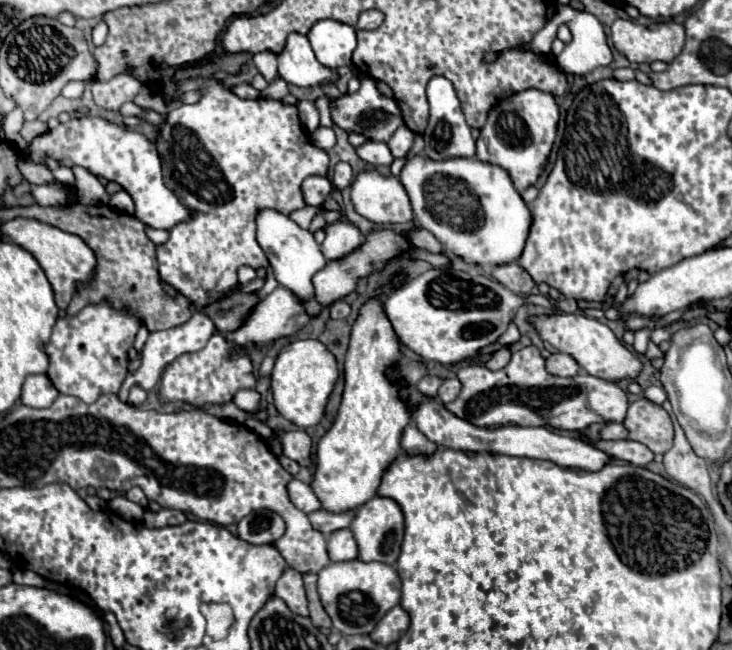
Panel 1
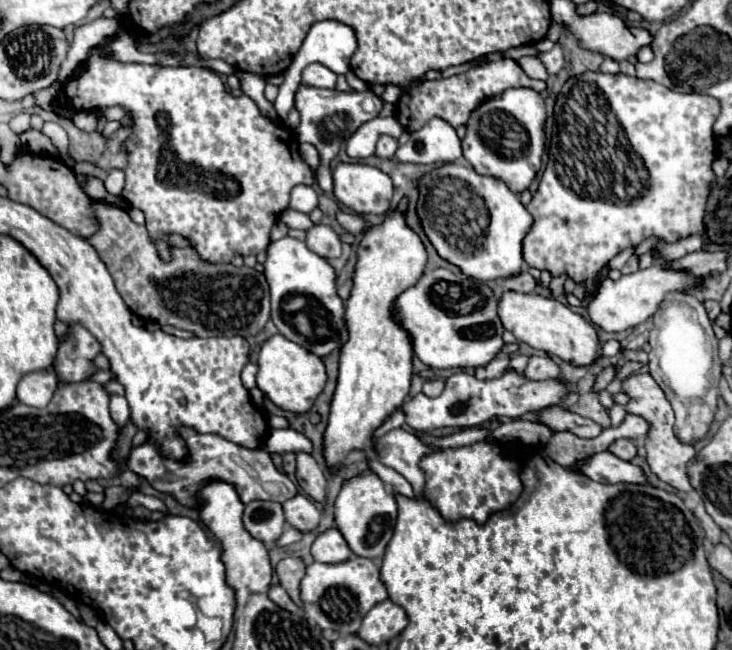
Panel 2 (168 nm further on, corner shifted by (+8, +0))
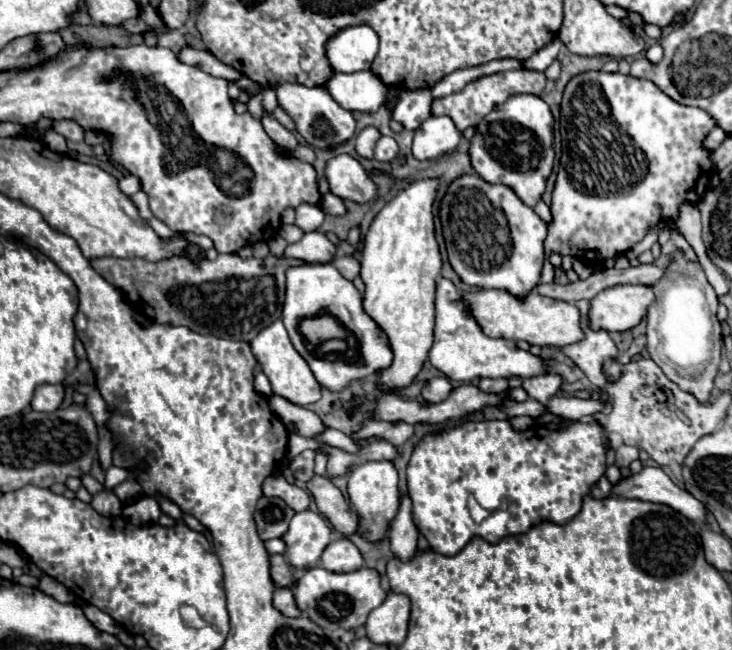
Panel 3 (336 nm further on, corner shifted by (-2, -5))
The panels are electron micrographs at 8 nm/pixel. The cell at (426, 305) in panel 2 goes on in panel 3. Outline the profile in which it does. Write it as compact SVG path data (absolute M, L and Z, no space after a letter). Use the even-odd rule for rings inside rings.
M436 279L436 325L434 325L434 345L428 355L430 363L440 369L448 379L470 383L482 377L536 377L546 375L546 361L530 351L522 351L514 341L492 339L482 333L476 321L470 317L468 309L460 301L460 291L450 279Z

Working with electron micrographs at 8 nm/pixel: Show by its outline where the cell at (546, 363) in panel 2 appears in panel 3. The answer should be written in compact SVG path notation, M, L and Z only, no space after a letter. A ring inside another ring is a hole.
M554 373L530 377L530 379L522 381L522 387L528 393L528 397L536 399L540 403L548 403L548 399L560 391L560 385L562 385L562 379L560 379L560 375L554 375Z

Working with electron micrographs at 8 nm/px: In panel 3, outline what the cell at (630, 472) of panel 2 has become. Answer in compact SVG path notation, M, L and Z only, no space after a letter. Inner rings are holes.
M644 467L638 475L622 479L612 491L620 497L668 505L674 511L680 511L686 519L692 519L692 523L708 521L708 509L704 503L676 487L660 467Z

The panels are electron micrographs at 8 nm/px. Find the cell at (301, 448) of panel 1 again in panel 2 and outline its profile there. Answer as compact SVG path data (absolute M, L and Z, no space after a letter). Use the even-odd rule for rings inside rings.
M296 452L296 480L300 488L314 500L322 502L326 496L326 476L324 470L308 452Z

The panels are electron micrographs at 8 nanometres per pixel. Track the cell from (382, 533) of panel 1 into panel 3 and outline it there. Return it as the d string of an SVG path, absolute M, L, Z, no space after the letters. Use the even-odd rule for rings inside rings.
M366 461L348 477L348 495L352 507L360 517L360 531L366 535L368 541L382 539L390 529L388 523L396 517L400 505L400 491L398 491L398 471L392 461Z

